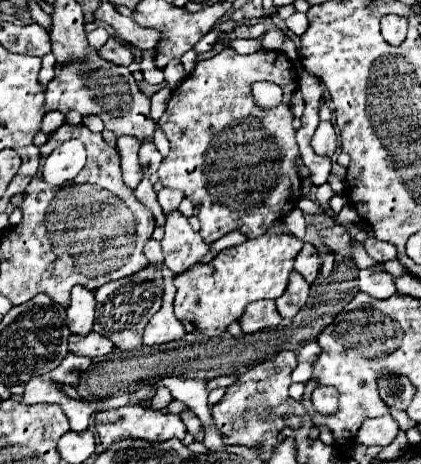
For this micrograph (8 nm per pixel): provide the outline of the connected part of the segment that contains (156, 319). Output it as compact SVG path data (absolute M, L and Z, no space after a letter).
M164 280L164 284L166 284L164 304L162 304L160 312L156 316L152 316L152 320L148 322L148 326L144 330L144 344L146 346L166 344L166 342L180 340L186 336L184 326L180 324L180 320L176 320L174 310L172 310L172 300L174 300L176 288L172 286L172 280Z

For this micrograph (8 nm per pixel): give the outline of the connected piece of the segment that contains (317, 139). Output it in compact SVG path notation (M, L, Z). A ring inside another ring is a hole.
M320 122L318 124L318 128L314 132L314 138L312 138L312 148L314 148L316 154L332 158L332 154L338 148L338 142L336 142L336 132L334 132L330 122Z

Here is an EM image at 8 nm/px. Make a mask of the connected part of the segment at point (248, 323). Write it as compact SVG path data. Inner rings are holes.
M258 300L248 304L244 314L240 316L242 332L258 332L270 326L278 326L282 316L274 308L274 300Z

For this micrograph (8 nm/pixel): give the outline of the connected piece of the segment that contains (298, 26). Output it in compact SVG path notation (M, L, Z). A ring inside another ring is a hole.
M296 12L296 14L292 14L292 16L286 20L286 26L288 26L288 30L294 32L296 36L302 36L302 34L308 30L308 18L306 18L304 14Z

